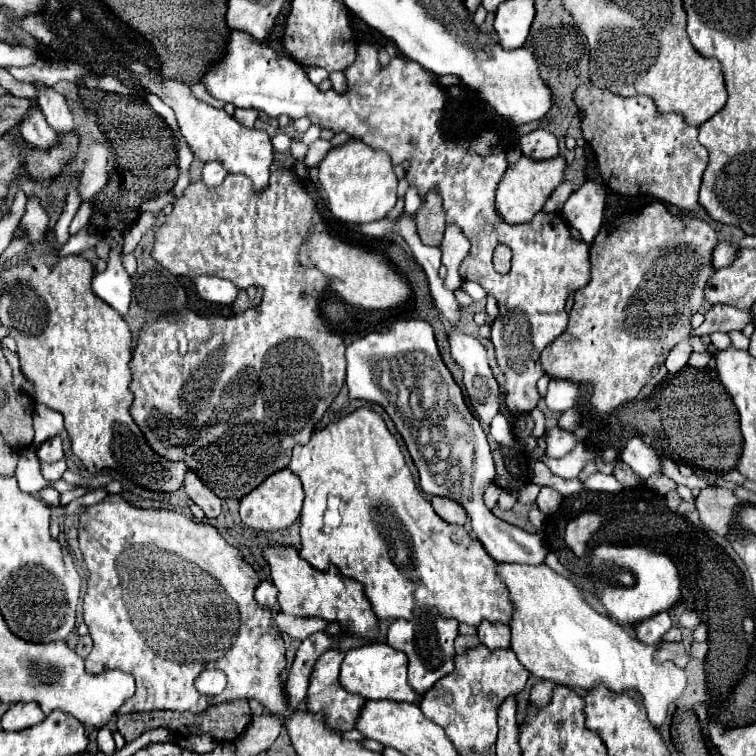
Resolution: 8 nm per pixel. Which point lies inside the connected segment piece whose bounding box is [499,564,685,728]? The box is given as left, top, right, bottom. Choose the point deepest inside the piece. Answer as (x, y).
(556, 635)

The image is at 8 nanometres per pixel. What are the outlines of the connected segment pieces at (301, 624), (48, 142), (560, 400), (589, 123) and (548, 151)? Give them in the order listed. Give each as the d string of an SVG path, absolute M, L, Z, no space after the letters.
M283 612L277 614L275 624L277 624L277 628L279 628L283 634L289 634L289 636L295 638L295 640L305 640L305 638L309 638L311 634L321 632L321 630L327 628L327 622L325 622L325 620L299 618L299 616L283 614Z
M35 104L35 106L31 108L29 116L25 116L25 118L21 120L19 132L21 132L21 136L23 136L29 144L33 144L33 146L37 146L37 148L41 148L41 150L51 148L51 146L57 142L57 134L55 134L55 130L49 128L49 124L47 124L47 120L45 120L39 104Z
M551 378L549 382L549 392L545 396L545 402L551 410L565 412L573 408L581 398L581 384L573 380L561 380L561 378Z
M577 86L573 102L583 114L583 138L591 144L603 182L617 194L649 194L679 210L699 212L697 186L707 166L707 150L697 140L697 126L685 124L683 114L659 114L653 98L623 98L605 88Z
M533 130L521 136L519 144L521 144L523 156L533 158L533 160L549 160L549 158L559 156L557 138L547 130Z

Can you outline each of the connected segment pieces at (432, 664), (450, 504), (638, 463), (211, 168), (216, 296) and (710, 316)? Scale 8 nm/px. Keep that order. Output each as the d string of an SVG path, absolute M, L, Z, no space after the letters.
M415 608L411 620L395 620L387 630L387 644L401 650L409 658L409 684L425 694L437 680L449 676L455 670L453 642L459 636L459 622L443 618L433 608Z
M433 496L433 508L435 512L449 524L465 524L467 520L467 512L463 510L461 504L457 504L455 500L443 498L443 496Z
M631 438L621 448L620 460L629 464L635 472L643 474L641 478L647 480L651 474L659 472L659 458L657 452L643 444L641 438Z
M207 162L203 168L203 182L209 186L217 186L221 184L221 180L227 176L227 170L223 168L221 162Z
M197 276L193 278L195 286L199 288L201 298L205 298L207 302L215 302L215 304L233 304L239 288L223 278L215 278L215 276Z
M713 306L709 312L705 312L705 322L691 332L691 336L703 336L711 332L733 332L743 330L747 324L755 320L753 310L739 310L731 306Z

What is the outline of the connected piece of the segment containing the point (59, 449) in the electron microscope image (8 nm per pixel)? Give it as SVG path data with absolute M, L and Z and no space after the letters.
M53 436L49 440L45 440L39 448L37 448L37 456L43 462L57 462L63 458L63 442L59 436Z

